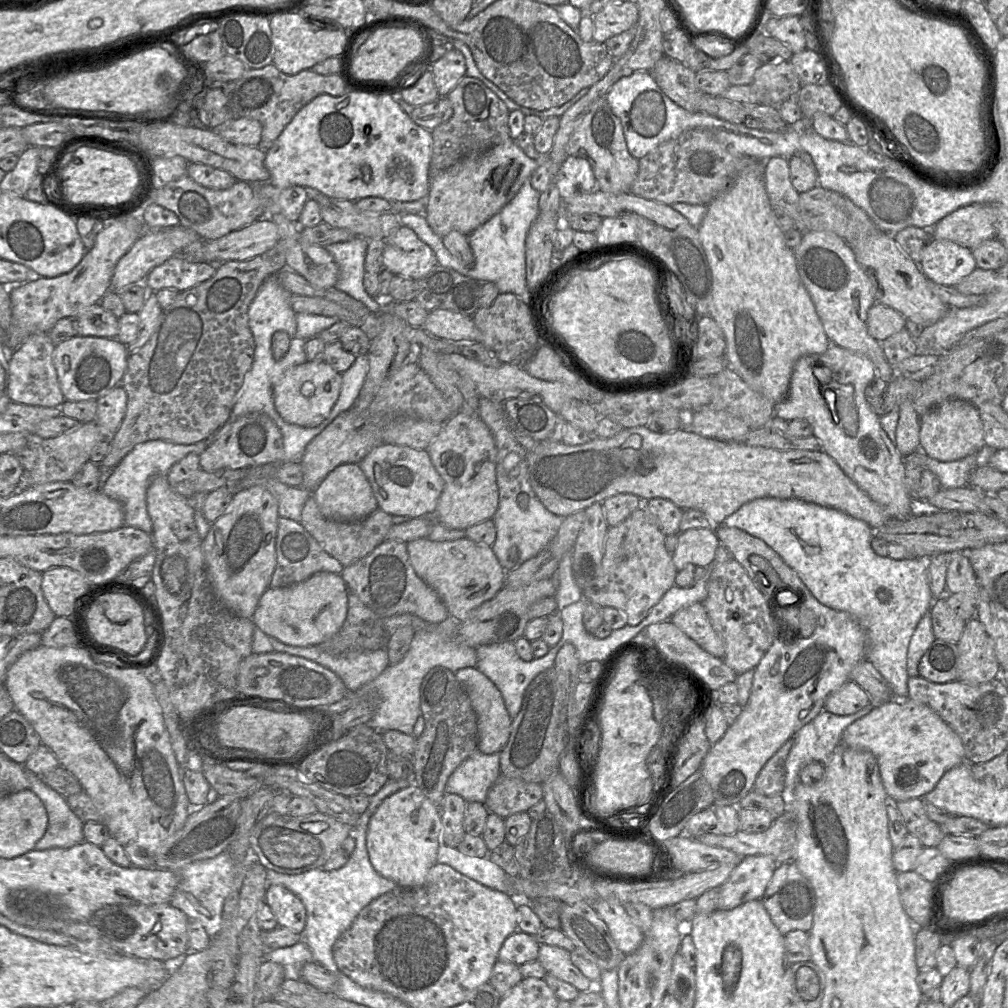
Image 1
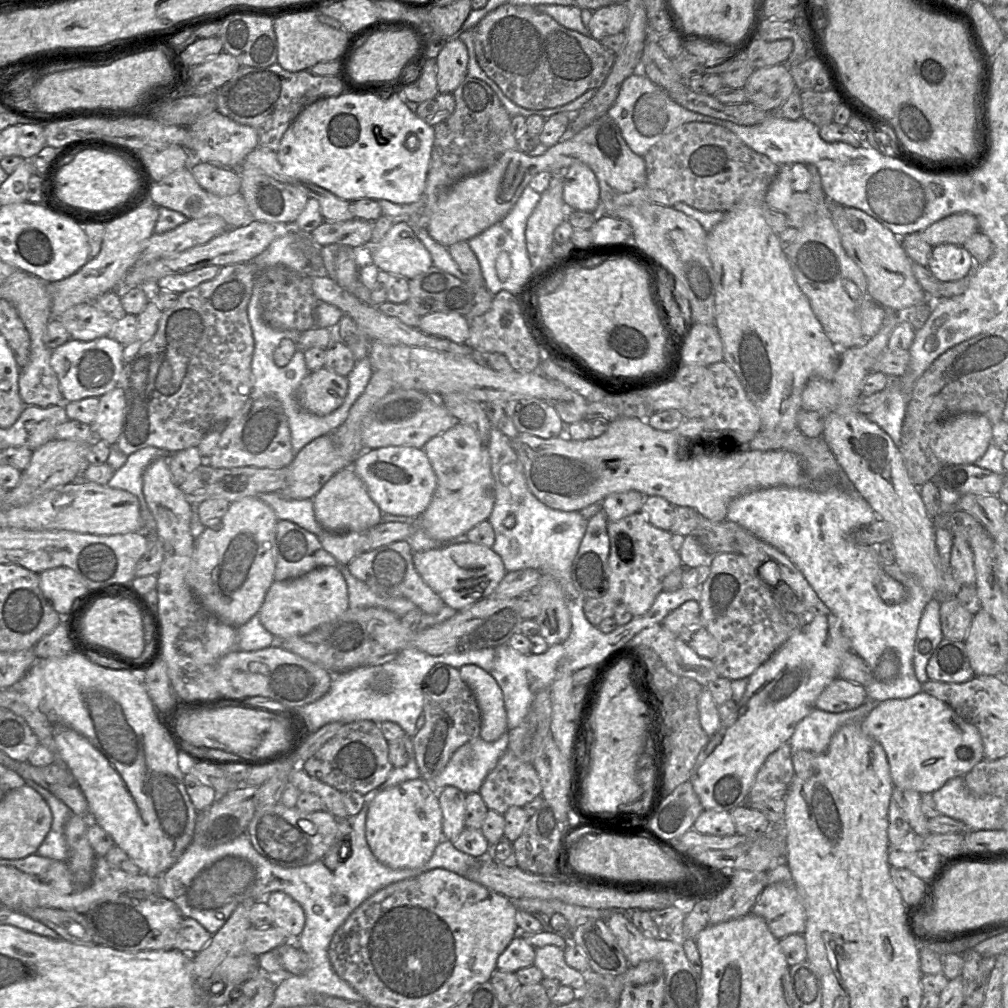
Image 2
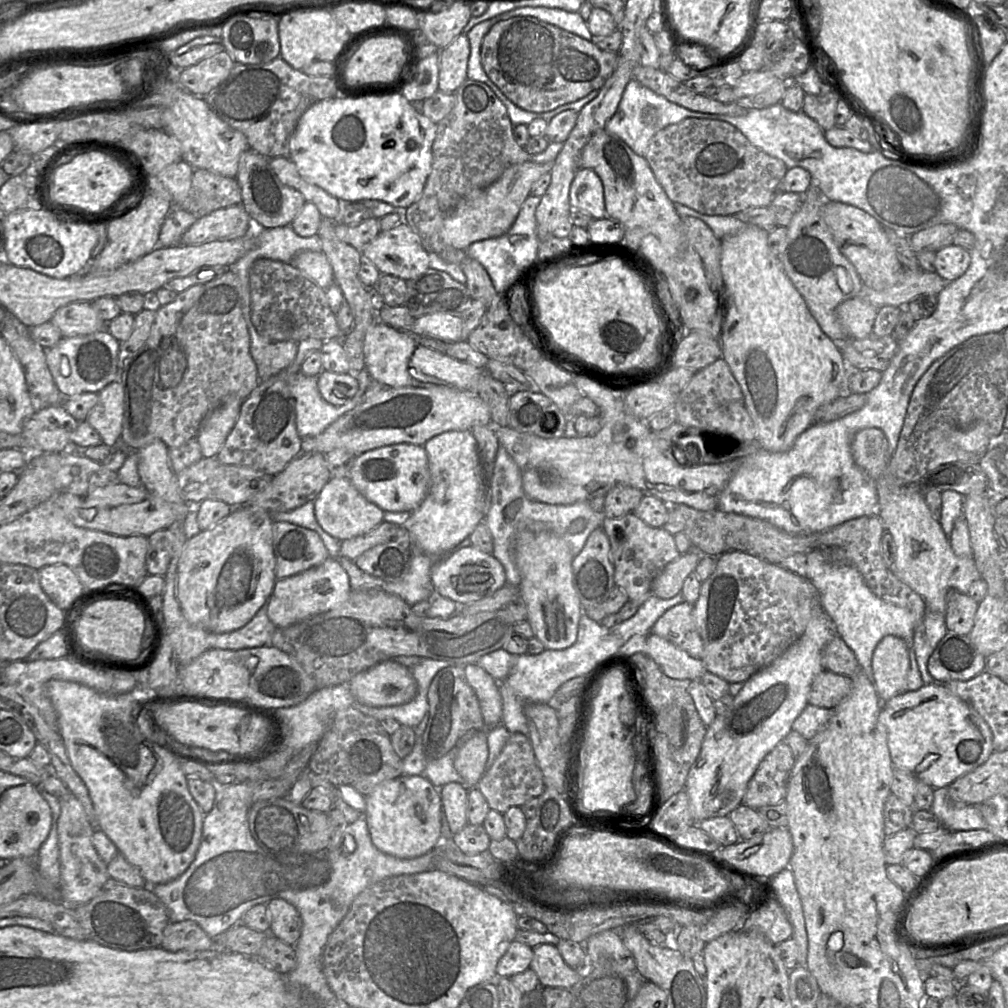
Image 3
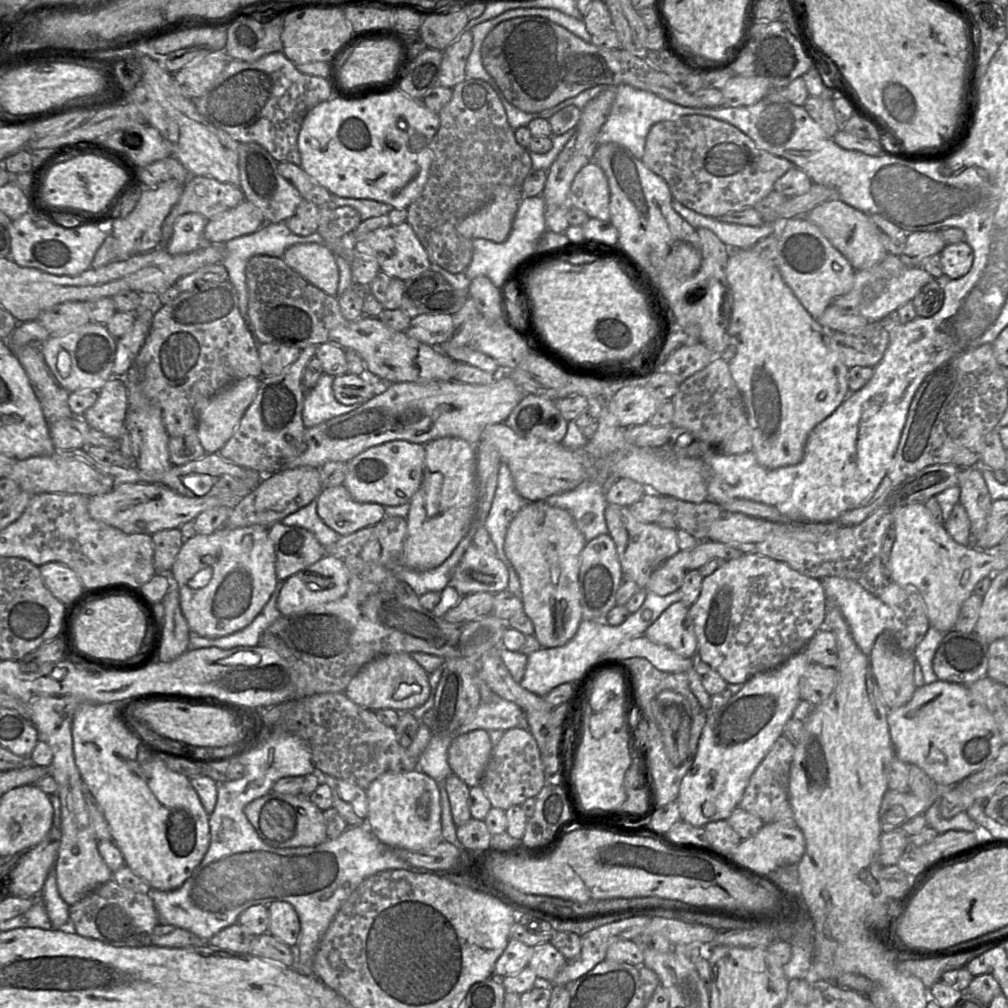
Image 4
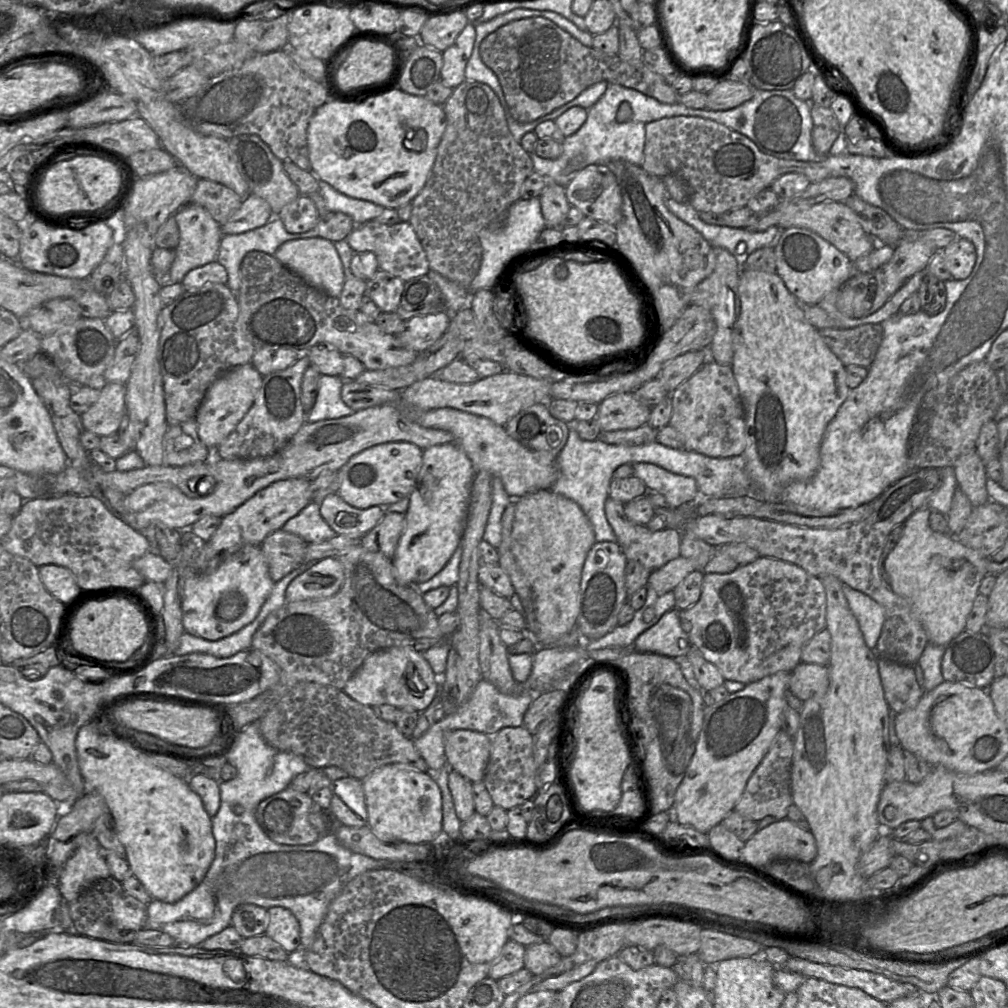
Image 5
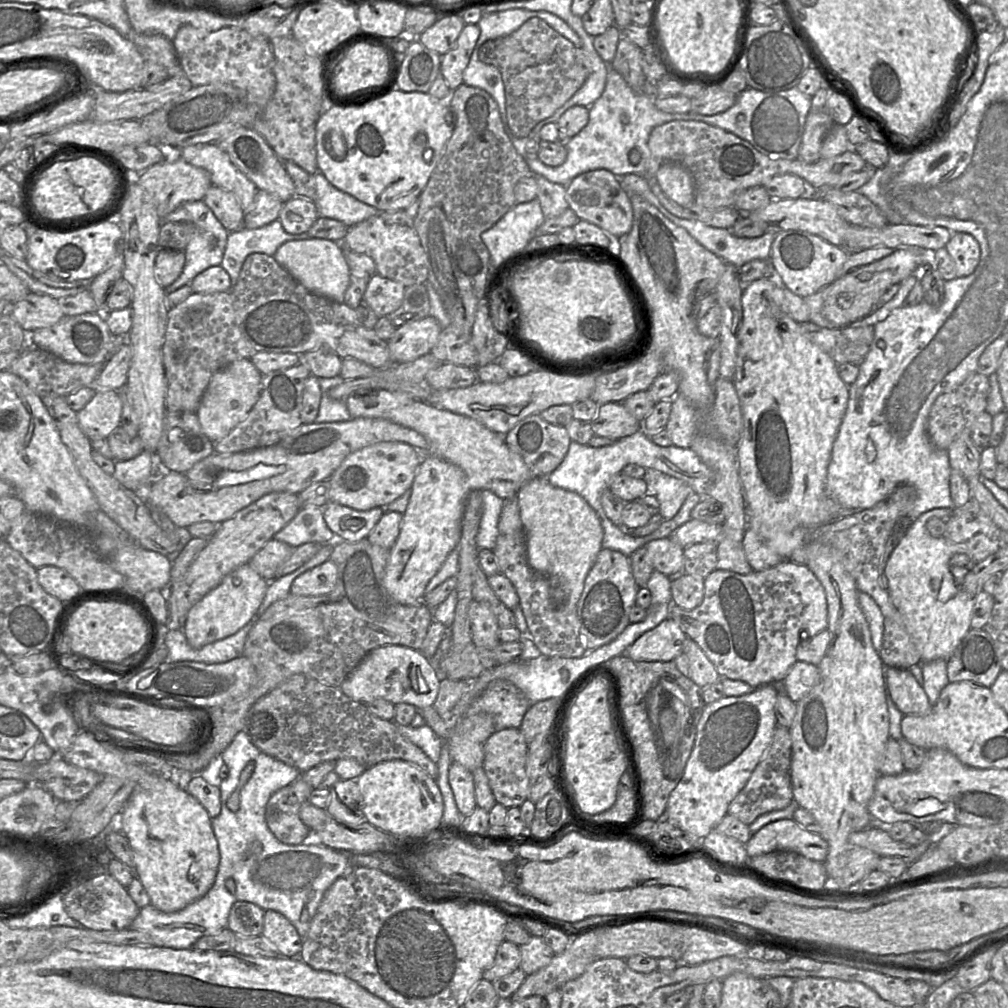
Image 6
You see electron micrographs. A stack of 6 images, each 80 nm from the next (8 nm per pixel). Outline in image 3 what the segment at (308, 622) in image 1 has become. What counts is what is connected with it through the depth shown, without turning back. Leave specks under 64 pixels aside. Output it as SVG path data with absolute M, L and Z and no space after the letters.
M329 557L318 566L277 579L267 602L267 615L277 628L284 628L307 617L337 608L349 598L350 593L347 572L337 559Z

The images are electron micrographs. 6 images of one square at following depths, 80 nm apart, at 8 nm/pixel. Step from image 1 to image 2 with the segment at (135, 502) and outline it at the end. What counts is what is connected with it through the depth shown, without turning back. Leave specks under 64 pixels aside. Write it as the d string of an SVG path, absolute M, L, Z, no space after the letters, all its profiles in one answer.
M156 447L140 449L128 456L125 464L115 471L107 484L111 488L128 491L138 498L144 531L154 531L154 518L143 493L143 474L153 461L161 457L169 459L169 456L168 452Z

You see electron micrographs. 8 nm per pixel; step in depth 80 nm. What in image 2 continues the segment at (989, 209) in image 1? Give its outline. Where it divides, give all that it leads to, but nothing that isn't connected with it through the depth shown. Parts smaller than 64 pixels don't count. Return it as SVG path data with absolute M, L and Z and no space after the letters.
M960 213L945 217L919 233L930 246L935 247L941 244L962 246L978 231L977 218L969 213Z

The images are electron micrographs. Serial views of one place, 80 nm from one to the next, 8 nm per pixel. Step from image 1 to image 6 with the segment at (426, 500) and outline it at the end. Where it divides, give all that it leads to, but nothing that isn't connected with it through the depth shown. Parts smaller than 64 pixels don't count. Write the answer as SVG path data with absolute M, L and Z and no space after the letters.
M379 442L348 455L329 478L330 501L356 510L382 507L401 497L412 488L423 454L403 442Z

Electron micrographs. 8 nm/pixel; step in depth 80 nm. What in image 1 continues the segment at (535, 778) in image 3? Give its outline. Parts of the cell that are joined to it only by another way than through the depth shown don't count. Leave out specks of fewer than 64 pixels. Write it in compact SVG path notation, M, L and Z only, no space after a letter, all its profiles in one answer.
M500 775L489 789L485 805L489 812L506 819L515 813L527 812L542 799L542 784Z

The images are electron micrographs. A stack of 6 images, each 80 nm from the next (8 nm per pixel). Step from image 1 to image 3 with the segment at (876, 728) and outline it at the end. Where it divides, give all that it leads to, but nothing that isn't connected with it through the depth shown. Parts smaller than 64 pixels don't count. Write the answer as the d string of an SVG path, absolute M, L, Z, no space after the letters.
M933 682L883 702L879 721L887 730L894 768L906 770L933 789L948 788L966 773L984 764L994 752L985 720L944 683Z

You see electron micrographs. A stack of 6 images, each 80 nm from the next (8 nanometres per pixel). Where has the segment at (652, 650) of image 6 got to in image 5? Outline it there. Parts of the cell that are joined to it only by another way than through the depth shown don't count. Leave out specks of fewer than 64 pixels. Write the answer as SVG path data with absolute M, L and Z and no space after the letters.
M676 607L634 641L633 649L640 653L654 653L667 657L684 657L693 648L688 633L682 628L680 610Z

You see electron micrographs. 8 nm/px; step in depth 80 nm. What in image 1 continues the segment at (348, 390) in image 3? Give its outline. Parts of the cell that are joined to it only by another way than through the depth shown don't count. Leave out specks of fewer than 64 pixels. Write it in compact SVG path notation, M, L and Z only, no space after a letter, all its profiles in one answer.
M324 360L306 361L290 368L274 385L273 400L276 411L288 423L316 427L330 414L338 400L342 386L341 373Z

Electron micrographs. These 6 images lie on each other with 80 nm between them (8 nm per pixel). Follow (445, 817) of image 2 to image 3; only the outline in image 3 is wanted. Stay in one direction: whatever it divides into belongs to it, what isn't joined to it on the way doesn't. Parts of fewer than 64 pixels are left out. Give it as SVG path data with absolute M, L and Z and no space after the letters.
M450 782L438 789L440 791L443 811L450 830L454 835L468 824L468 790L457 782Z

